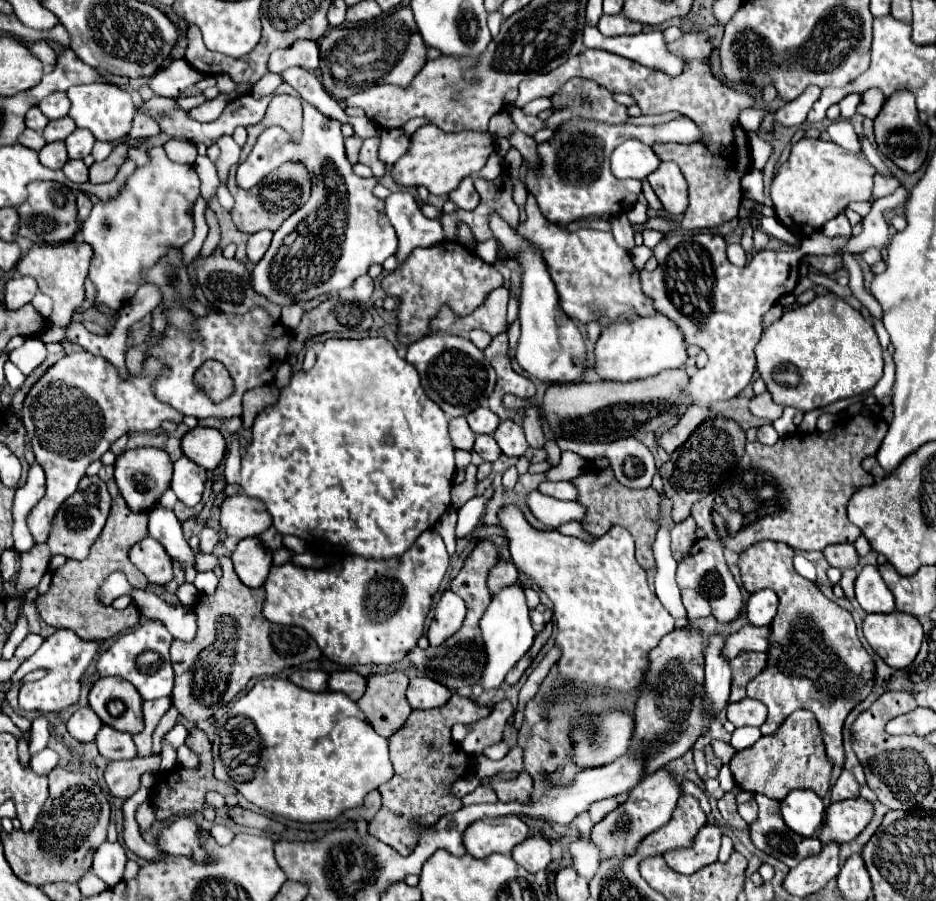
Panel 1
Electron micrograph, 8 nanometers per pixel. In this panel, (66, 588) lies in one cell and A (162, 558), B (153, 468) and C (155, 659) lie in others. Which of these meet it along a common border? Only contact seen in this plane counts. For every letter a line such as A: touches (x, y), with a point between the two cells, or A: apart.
A: touches (133, 563)
B: touches (129, 507)
C: touches (127, 630)

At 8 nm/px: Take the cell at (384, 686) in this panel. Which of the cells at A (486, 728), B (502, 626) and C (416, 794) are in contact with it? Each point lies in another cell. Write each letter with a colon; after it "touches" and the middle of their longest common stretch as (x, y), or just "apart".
A: apart
B: apart
C: touches (401, 725)

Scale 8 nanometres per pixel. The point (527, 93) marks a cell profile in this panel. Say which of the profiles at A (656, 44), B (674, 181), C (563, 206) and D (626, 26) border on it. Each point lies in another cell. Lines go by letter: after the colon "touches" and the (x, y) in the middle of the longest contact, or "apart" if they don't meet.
A: touches (643, 64)
B: touches (685, 180)
C: touches (682, 142)
D: apart

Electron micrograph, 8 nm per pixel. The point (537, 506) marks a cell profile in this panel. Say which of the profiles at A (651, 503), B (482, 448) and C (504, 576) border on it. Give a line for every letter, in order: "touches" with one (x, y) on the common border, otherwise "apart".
A: touches (585, 508)
B: apart
C: apart

